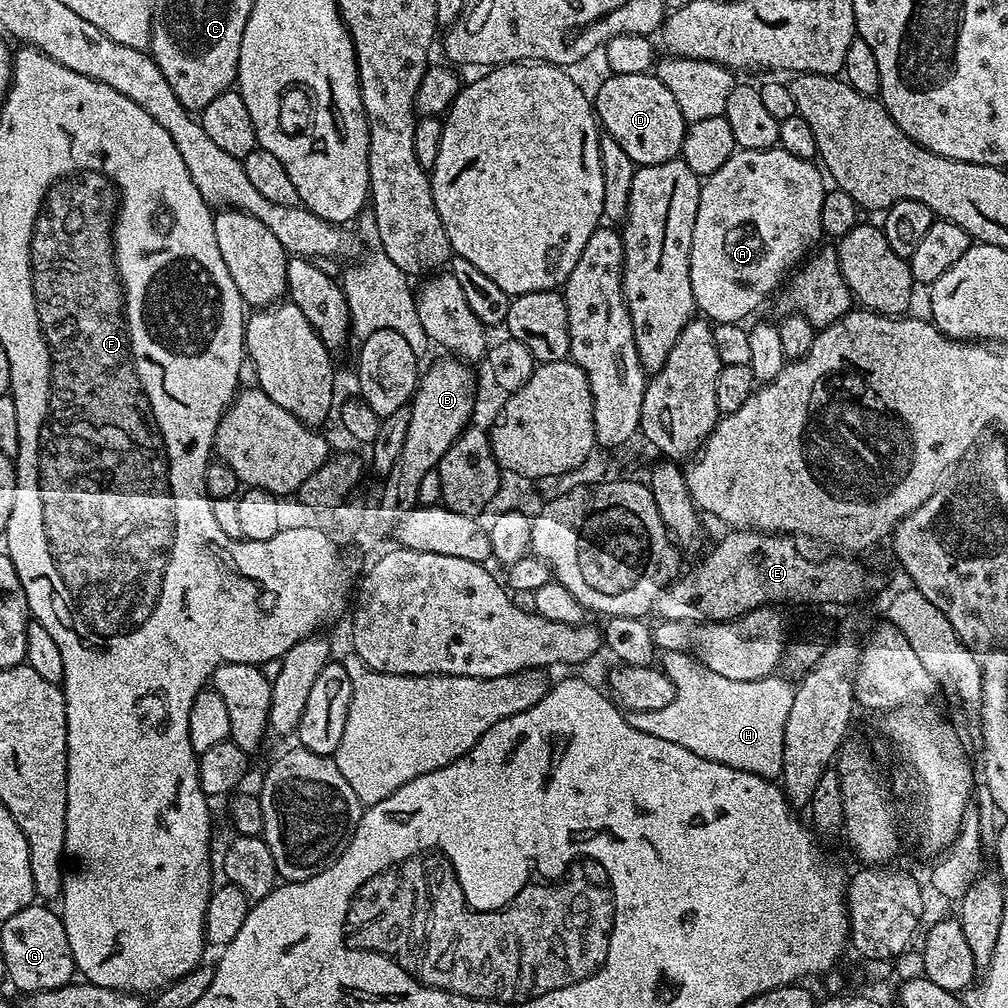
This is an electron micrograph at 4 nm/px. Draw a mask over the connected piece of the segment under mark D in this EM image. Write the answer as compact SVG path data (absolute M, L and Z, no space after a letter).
M608 74L596 96L594 92L594 111L601 129L630 154L637 166L661 164L680 156L686 123L678 102L659 75Z

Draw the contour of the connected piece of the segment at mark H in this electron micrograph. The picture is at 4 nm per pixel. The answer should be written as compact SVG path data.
M695 658L688 661L689 664L671 673L676 684L674 702L662 710L628 712L630 726L634 726L634 730L642 730L642 734L654 734L654 738L674 742L674 746L683 746L685 750L698 754L698 758L710 758L710 762L722 762L722 766L746 770L750 774L775 781L782 770L786 718L790 715L790 705L794 703L796 693L793 681L783 680L780 674L758 678L757 681L734 681L714 673Z

